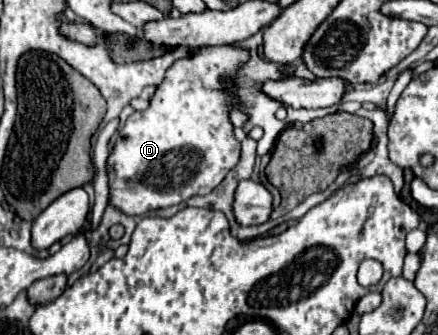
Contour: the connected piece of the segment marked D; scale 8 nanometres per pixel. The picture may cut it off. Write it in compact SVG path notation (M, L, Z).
M236 45L222 47L202 47L196 53L174 61L166 79L156 87L150 107L146 111L136 111L128 117L126 125L120 129L120 137L106 161L110 197L108 203L128 217L146 215L156 209L172 207L188 201L194 195L208 195L214 191L226 173L240 161L240 141L234 137L234 125L230 121L230 111L240 103L238 87L232 81L236 73L248 63L250 51Z

